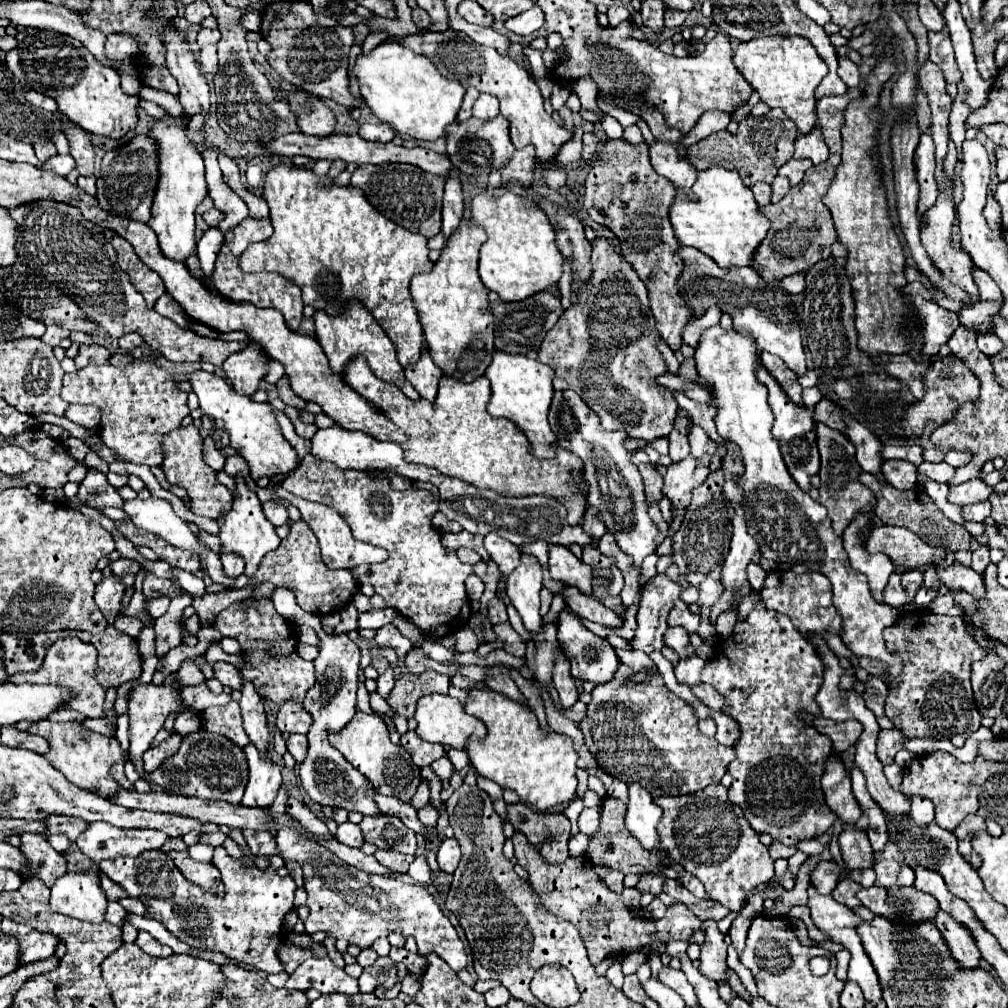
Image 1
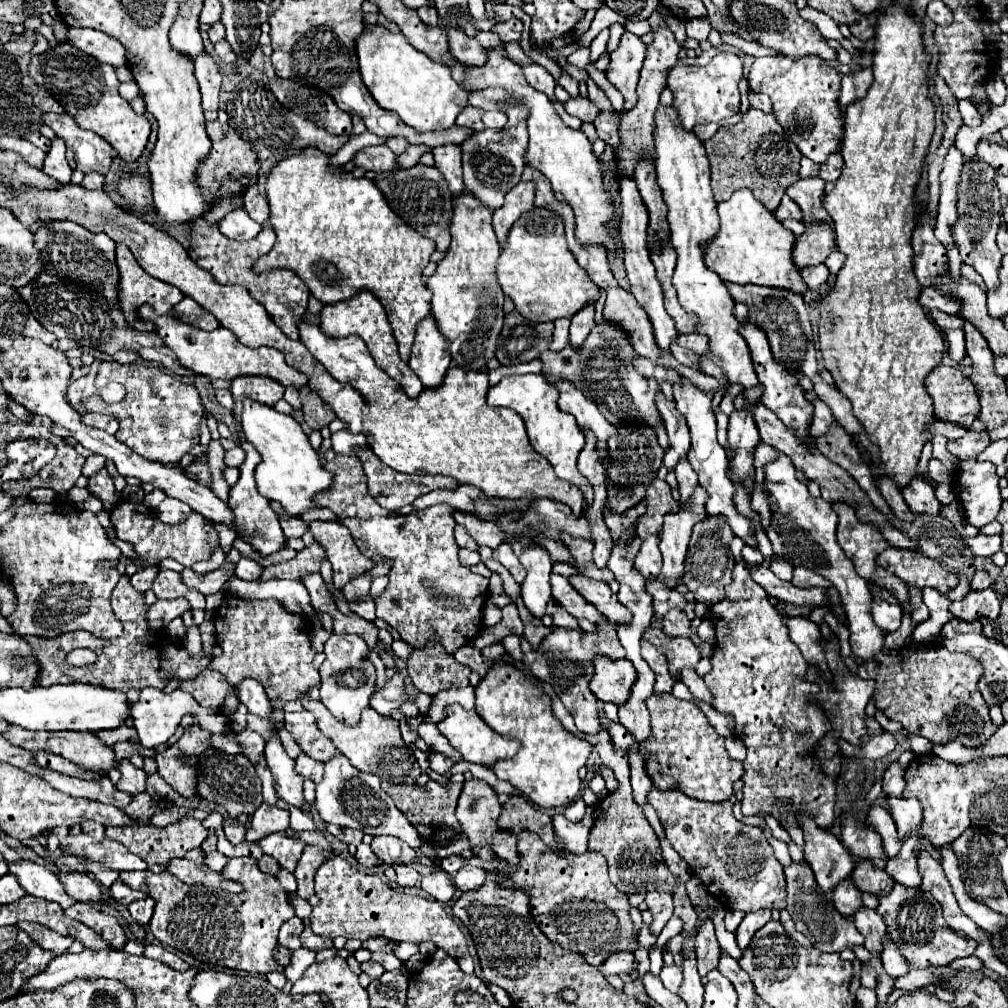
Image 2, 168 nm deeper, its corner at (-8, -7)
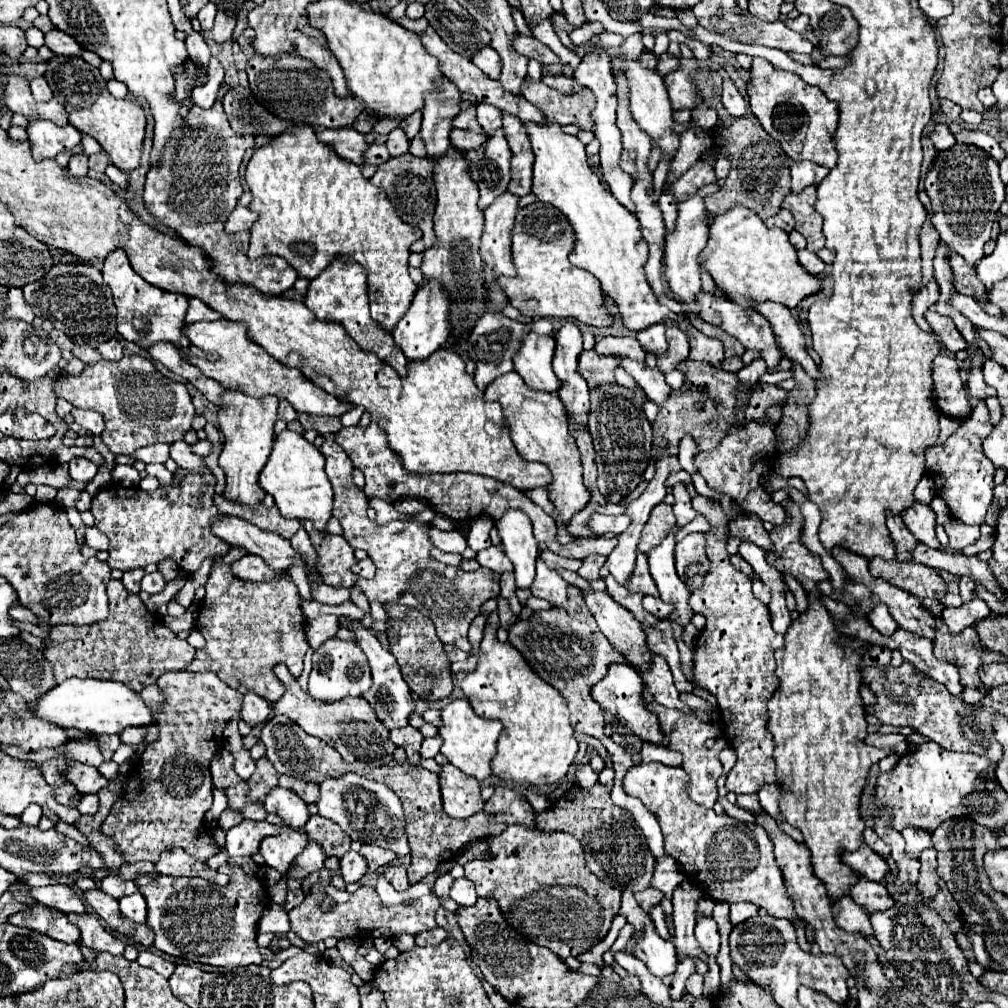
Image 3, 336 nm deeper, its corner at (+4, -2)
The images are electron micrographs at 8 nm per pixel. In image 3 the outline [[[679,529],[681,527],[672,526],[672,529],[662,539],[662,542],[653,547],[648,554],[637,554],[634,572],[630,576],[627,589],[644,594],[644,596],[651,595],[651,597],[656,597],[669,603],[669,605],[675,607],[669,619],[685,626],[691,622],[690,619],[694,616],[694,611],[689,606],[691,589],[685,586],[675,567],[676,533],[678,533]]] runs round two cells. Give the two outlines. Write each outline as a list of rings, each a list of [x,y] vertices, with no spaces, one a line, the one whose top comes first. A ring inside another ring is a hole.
[[[672,526],[662,542],[648,552],[647,561],[650,576],[658,588],[659,599],[675,607],[669,619],[685,626],[691,622],[694,611],[689,606],[691,589],[685,586],[675,567],[676,533],[679,529],[681,527]]]
[[[637,554],[634,572],[630,576],[627,589],[641,594],[659,598],[658,588],[650,576],[647,554]]]

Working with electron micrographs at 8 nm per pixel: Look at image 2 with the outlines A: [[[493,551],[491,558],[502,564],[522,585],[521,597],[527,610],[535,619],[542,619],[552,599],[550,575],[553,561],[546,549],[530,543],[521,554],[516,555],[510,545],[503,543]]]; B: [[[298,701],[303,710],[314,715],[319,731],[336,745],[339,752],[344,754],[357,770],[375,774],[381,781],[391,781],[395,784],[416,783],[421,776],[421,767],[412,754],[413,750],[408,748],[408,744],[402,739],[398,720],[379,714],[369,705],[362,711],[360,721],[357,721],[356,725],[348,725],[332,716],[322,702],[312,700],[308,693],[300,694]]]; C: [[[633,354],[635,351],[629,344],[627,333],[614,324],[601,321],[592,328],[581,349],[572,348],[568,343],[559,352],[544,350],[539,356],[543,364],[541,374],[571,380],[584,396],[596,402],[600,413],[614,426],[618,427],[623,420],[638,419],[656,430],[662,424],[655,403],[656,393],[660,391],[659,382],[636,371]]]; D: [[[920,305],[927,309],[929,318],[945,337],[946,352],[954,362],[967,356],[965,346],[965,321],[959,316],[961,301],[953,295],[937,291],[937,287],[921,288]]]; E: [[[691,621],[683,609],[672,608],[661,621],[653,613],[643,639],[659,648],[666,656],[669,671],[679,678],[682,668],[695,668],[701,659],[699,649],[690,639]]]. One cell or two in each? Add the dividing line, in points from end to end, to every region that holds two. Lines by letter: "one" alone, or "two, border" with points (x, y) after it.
A: two, border (519, 555), (518, 561), (526, 573), (521, 584)
B: one
C: one
D: two, border (928, 312), (932, 308), (937, 308), (947, 313), (958, 315)
E: two, border (660, 622), (662, 629), (669, 635), (689, 637)

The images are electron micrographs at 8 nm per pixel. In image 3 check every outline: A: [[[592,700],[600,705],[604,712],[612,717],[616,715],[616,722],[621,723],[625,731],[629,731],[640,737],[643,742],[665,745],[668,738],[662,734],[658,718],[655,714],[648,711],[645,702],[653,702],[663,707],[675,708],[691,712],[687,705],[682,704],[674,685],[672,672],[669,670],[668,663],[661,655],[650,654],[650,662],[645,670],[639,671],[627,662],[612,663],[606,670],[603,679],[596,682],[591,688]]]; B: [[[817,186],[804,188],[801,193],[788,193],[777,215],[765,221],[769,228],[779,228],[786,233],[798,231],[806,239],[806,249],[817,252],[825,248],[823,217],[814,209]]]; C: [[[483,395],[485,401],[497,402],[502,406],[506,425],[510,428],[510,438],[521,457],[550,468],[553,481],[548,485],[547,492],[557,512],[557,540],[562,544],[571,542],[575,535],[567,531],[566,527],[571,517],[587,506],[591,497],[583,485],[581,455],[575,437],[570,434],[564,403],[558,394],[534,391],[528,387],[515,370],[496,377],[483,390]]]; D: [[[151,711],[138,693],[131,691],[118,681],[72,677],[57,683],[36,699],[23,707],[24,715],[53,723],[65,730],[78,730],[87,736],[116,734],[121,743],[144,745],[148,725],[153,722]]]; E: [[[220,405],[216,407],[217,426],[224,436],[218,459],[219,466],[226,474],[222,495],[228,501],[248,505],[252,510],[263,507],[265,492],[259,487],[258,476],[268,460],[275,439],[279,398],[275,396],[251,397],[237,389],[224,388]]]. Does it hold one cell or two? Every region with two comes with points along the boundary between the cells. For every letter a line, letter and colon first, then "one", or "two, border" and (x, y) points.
A: two, border (639, 671), (642, 682), (641, 696), (645, 701)
B: two, border (781, 208), (786, 209), (791, 214), (794, 219), (795, 229)
C: one
D: two, border (147, 726), (131, 725), (120, 735)
E: one

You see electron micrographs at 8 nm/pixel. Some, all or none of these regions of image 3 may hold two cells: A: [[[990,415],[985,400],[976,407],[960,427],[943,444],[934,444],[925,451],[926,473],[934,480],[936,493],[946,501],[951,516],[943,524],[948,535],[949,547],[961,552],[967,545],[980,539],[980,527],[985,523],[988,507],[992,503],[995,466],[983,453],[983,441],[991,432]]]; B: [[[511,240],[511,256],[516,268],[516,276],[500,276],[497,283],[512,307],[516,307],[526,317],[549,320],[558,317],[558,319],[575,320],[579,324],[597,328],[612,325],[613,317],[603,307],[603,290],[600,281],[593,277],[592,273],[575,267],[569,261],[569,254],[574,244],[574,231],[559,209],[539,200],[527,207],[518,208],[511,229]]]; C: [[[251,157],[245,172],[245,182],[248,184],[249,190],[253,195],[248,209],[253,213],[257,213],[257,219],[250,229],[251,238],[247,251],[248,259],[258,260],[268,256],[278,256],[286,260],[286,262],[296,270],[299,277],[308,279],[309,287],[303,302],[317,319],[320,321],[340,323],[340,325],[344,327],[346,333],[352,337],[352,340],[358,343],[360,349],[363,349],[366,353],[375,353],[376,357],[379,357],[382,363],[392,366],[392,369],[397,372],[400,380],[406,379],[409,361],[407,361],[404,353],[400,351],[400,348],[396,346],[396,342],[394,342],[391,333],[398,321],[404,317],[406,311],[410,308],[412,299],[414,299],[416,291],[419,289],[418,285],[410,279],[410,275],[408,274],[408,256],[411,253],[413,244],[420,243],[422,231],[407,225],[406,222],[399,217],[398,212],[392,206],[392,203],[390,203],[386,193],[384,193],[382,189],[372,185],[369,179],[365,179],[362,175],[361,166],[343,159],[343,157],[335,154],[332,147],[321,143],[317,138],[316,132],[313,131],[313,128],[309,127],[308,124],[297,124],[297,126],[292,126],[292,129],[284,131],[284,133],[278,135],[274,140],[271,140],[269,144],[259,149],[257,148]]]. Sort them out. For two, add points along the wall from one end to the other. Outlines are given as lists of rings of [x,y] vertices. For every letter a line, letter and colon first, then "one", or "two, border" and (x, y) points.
A: two, border (951, 516), (967, 524), (978, 526)
B: one
C: two, border (309, 281), (334, 258), (351, 258), (365, 272), (366, 294), (371, 318), (390, 334)

